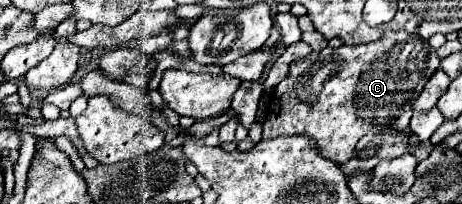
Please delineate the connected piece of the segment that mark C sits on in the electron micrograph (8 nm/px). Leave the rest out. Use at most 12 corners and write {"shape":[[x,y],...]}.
{"shape":[[389,31],[291,63],[263,139],[311,135],[343,165],[439,69]]}

